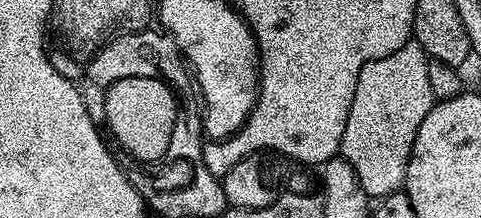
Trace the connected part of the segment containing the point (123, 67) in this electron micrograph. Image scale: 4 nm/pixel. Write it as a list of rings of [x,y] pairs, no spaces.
[[[146,30],[144,32],[131,32],[128,36],[118,36],[109,41],[96,56],[88,61],[89,69],[84,69],[84,79],[89,79],[90,88],[84,89],[85,109],[91,122],[101,126],[107,118],[104,109],[105,91],[110,85],[123,78],[151,78],[156,82],[173,80],[177,72],[169,68],[179,60],[179,51],[174,40],[160,31]]]

